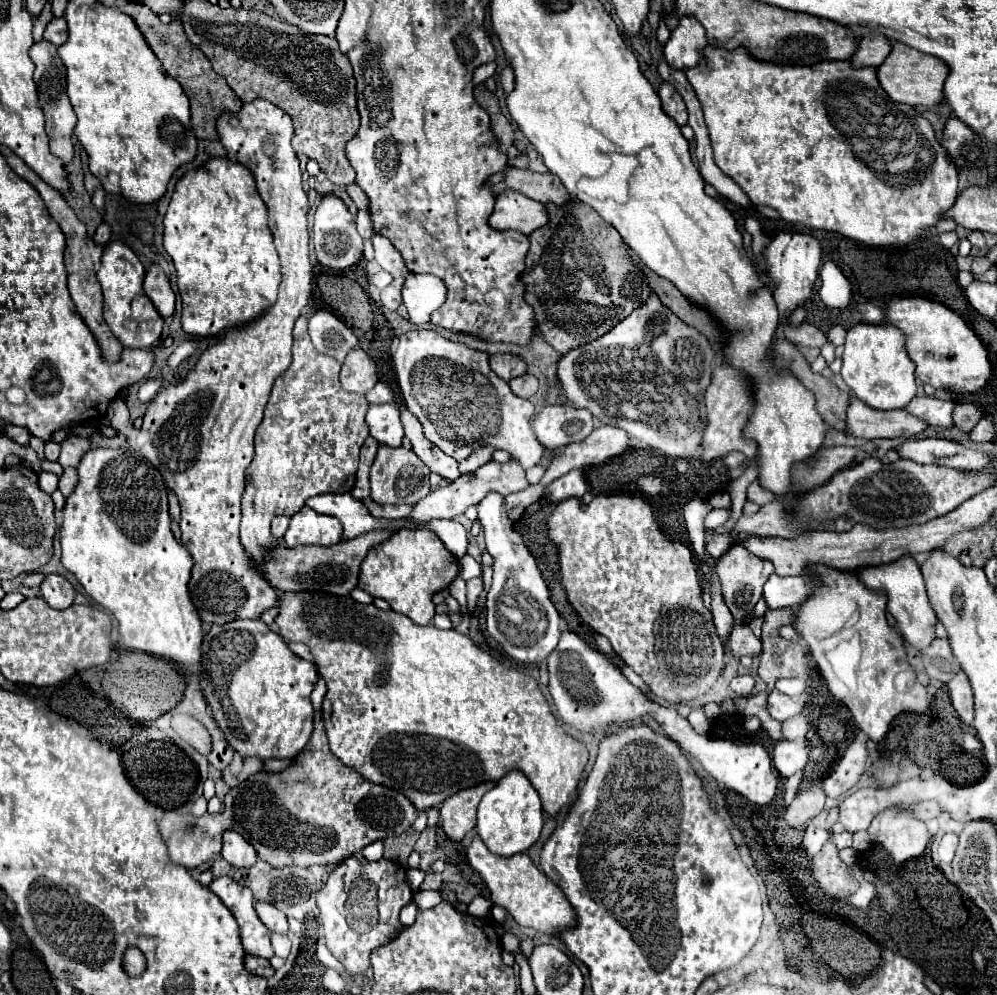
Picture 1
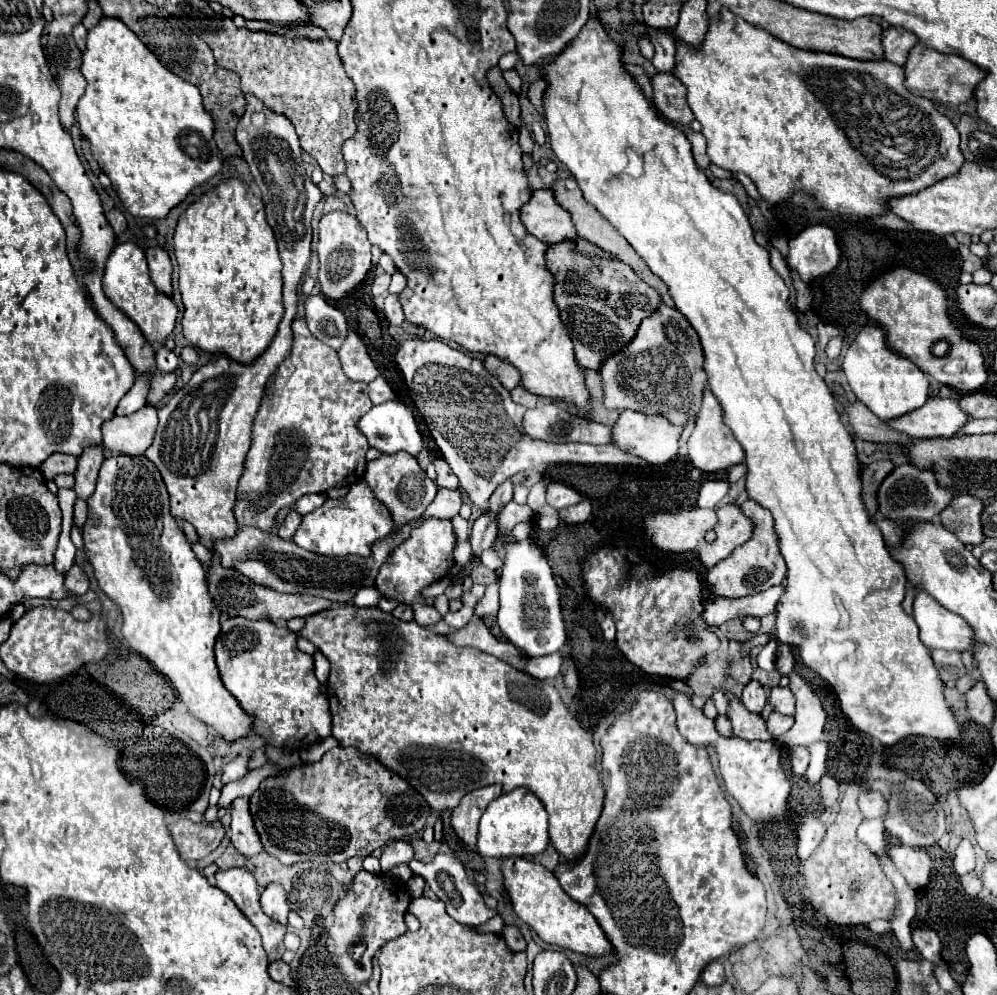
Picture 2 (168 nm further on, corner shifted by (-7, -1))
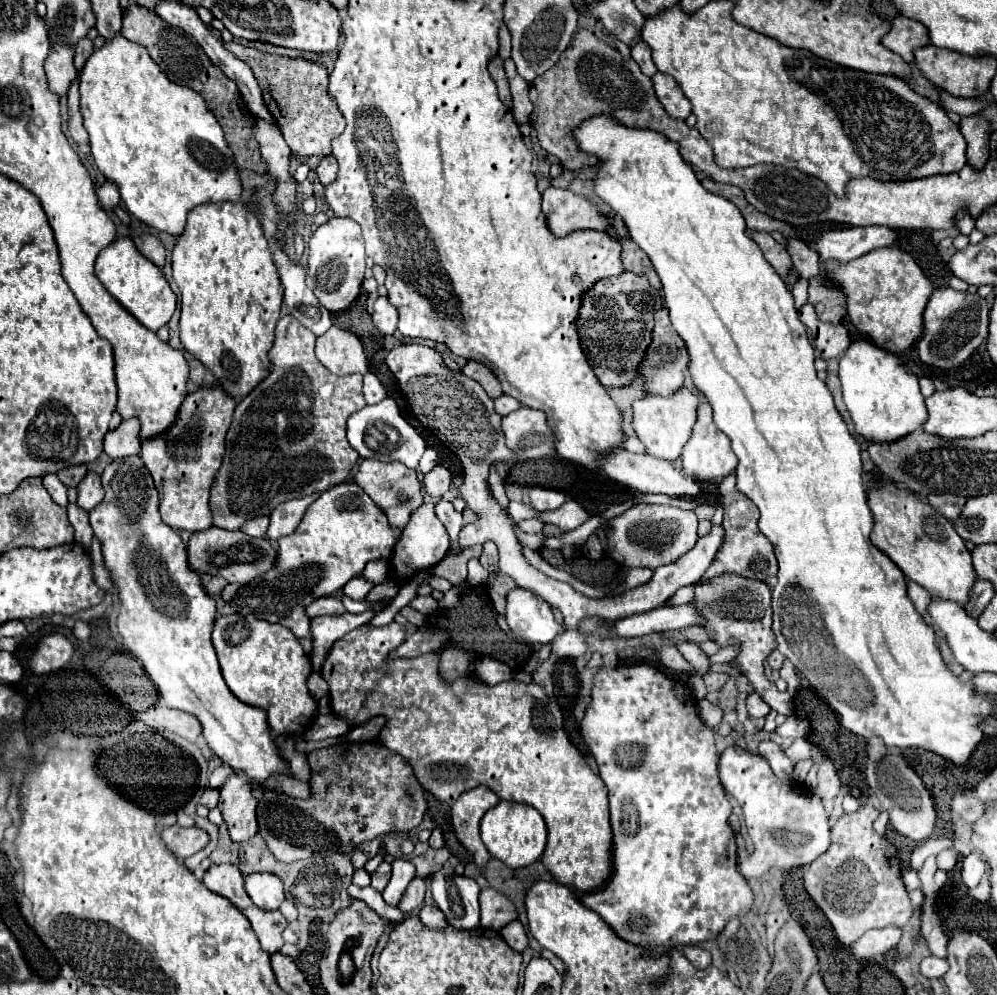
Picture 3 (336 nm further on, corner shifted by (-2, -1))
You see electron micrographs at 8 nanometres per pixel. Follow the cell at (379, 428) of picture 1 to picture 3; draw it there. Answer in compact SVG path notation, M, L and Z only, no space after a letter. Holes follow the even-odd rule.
M385 398L383 402L375 406L365 406L363 410L349 416L347 422L347 440L353 450L359 452L361 458L375 458L381 462L403 462L407 468L417 468L423 452L425 452L425 440L419 436L419 432L399 414L399 408L393 398ZM389 428L397 432L397 436L389 436Z

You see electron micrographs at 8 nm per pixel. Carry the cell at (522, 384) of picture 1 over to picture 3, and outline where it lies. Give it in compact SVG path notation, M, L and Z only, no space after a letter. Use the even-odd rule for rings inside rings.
M499 396L497 400L495 400L495 410L501 414L501 416L507 416L509 412L513 412L513 410L517 410L521 404L515 400L515 398L511 398L511 396Z

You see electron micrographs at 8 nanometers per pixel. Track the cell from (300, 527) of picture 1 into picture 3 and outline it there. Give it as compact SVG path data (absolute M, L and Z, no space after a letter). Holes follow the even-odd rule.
M355 482L337 484L337 486L321 492L321 496L313 504L309 504L301 524L297 526L297 530L293 534L277 540L277 562L275 562L277 570L267 570L265 574L259 576L259 580L251 580L247 584L231 582L221 590L221 598L229 606L233 606L239 614L251 614L259 620L287 626L297 638L311 638L311 630L309 630L311 620L305 614L305 608L313 600L331 596L333 592L341 590L351 578L361 576L367 562L381 560L381 558L389 560L393 554L393 548L399 540L399 534L401 534L401 530L397 530L389 524L383 510ZM303 566L315 566L319 570L299 570Z

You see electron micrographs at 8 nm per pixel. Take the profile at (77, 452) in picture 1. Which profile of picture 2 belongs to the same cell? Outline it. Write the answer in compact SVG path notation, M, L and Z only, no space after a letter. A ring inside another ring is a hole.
M88 446L80 456L78 456L78 466L76 466L76 472L74 472L74 478L76 478L76 484L74 484L74 490L80 498L88 498L92 492L94 492L94 486L96 486L96 478L98 478L98 470L100 470L100 464L104 460L104 454L102 454L102 446Z

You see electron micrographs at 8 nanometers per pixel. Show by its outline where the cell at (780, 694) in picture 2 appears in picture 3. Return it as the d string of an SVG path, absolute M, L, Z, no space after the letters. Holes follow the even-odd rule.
M719 574L695 586L695 598L689 602L699 614L705 618L705 632L709 640L717 642L719 648L739 646L739 654L729 666L743 670L753 690L771 706L771 710L779 714L793 714L791 696L787 692L779 692L771 680L763 674L763 662L775 650L775 634L771 630L771 590L769 584L757 578L745 578L739 574Z

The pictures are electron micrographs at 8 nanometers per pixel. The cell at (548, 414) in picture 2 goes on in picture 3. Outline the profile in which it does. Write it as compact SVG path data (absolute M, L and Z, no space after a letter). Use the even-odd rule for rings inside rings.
M521 406L503 416L501 428L505 432L507 448L521 458L543 458L555 454L555 438L541 410Z

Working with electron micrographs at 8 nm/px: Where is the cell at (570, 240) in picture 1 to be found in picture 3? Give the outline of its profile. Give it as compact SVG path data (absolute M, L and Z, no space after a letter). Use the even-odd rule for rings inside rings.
M623 272L617 280L597 282L585 296L577 320L581 348L605 388L631 386L639 378L639 364L651 344L653 314L663 308L661 292L647 278Z

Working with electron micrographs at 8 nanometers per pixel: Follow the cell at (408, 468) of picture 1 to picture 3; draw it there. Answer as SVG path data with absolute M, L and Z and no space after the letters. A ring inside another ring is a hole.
M363 460L359 466L359 472L355 474L355 482L381 506L389 518L389 522L397 528L401 528L413 510L417 510L423 504L423 490L417 480L417 472L399 464L399 462L379 462L379 460Z

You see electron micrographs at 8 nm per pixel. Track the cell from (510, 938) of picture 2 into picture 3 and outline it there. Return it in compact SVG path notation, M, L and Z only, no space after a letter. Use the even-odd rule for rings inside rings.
M477 786L469 792L463 792L459 800L451 806L451 822L455 828L455 834L459 842L473 854L475 864L483 866L489 860L487 848L481 842L479 836L479 822L483 814L493 808L499 802L499 798L483 786Z

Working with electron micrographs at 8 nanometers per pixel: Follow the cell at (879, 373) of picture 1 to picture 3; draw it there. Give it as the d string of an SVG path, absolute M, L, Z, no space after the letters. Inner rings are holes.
M857 340L839 360L839 378L843 400L855 424L855 434L869 442L895 442L927 420L925 398L919 392L919 382L913 372L907 372L899 358L877 348L867 340Z

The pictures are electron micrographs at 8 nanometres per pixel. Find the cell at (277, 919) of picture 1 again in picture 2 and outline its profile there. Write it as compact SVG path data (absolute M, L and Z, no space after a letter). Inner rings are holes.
M266 886L260 894L260 904L262 904L262 910L268 918L280 922L280 924L288 924L288 902L286 902L286 896L284 896L284 890L282 886Z

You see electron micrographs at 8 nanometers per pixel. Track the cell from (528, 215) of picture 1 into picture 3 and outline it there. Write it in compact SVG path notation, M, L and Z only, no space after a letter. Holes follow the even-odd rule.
M549 186L543 192L543 212L555 236L565 236L571 230L607 230L609 214L601 212L589 198L573 194L567 188Z

